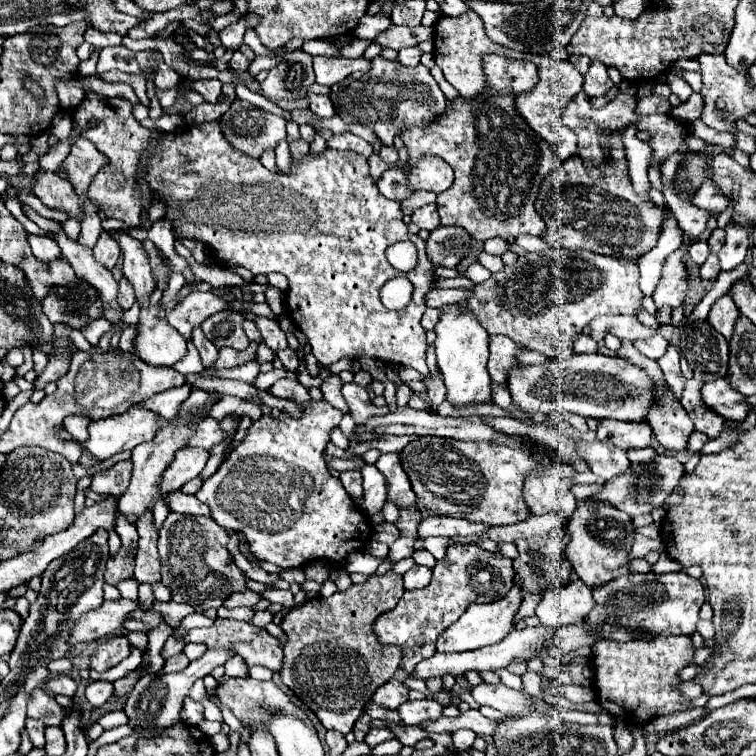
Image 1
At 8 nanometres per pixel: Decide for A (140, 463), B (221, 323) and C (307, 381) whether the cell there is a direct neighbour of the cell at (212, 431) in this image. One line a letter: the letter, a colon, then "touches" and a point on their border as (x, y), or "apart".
A: touches (191, 435)
B: apart
C: apart

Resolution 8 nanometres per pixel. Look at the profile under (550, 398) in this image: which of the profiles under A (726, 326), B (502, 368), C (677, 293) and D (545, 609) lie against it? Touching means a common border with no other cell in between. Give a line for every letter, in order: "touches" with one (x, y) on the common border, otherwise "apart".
A: apart
B: touches (508, 373)
C: apart
D: apart

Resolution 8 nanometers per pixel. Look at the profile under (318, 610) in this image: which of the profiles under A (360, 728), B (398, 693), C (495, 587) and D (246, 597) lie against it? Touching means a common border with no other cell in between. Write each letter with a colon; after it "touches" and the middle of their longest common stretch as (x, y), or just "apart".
A: touches (355, 721)
B: touches (379, 687)
C: touches (376, 634)
D: apart

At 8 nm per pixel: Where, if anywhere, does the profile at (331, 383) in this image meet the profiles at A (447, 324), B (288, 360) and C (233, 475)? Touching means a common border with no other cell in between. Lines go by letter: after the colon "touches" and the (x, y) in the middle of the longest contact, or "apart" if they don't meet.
A: apart
B: apart
C: touches (333, 406)

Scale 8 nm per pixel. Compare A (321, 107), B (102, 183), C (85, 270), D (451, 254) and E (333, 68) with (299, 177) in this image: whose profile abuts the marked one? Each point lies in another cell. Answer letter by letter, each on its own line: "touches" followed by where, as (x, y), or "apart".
A: apart
B: touches (149, 143)
C: apart
D: touches (427, 255)
E: apart

